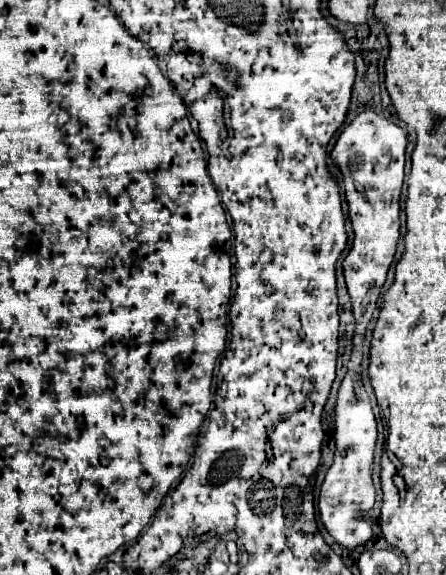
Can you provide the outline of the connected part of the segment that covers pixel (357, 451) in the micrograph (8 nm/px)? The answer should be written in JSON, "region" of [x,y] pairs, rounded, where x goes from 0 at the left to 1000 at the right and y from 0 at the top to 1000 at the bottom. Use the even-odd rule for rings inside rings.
{"region":[[[774,652],[760,677],[756,704],[751,704],[751,770],[756,770],[751,802],[742,816],[733,819],[729,837],[720,843],[715,892],[738,930],[765,951],[778,951],[778,955],[796,955],[836,937],[836,910],[818,910],[818,906],[832,906],[832,896],[814,889],[836,885],[845,868],[845,857],[832,837],[841,763],[845,763],[845,739],[841,739],[832,697],[823,683],[814,680],[809,652]],[[796,889],[800,889],[800,899],[818,906],[800,906]]]}

